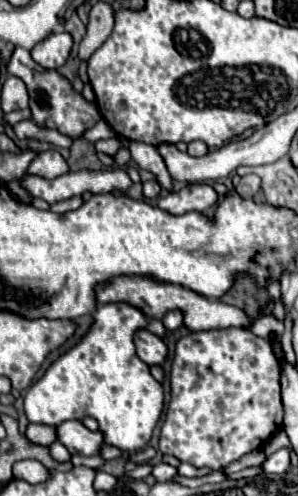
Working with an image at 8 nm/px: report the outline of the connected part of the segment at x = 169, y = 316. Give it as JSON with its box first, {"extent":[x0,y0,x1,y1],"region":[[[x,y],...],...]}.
{"extent":[162,311,184,329],"region":[[[170,311],[170,313],[166,313],[166,317],[162,319],[162,323],[166,325],[166,329],[178,329],[182,323],[184,323],[184,317],[182,317],[182,313],[180,311]]]}

